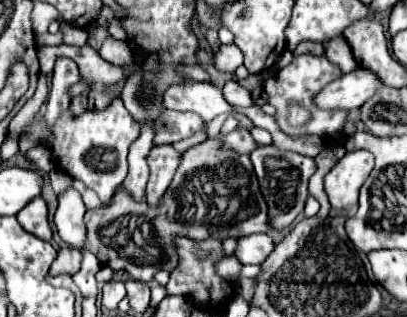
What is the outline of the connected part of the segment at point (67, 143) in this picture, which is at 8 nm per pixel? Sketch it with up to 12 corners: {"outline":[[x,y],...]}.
{"outline":[[105,110],[37,114],[23,130],[73,180],[113,200],[137,122]]}

